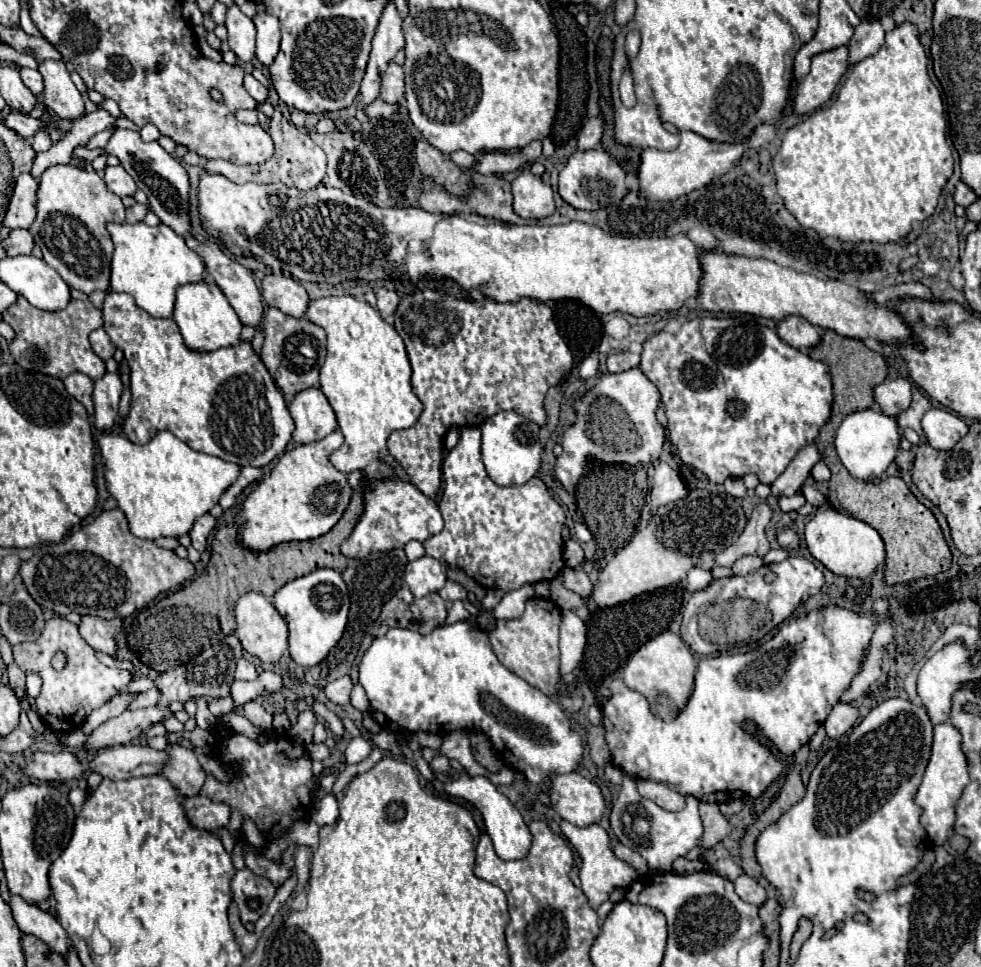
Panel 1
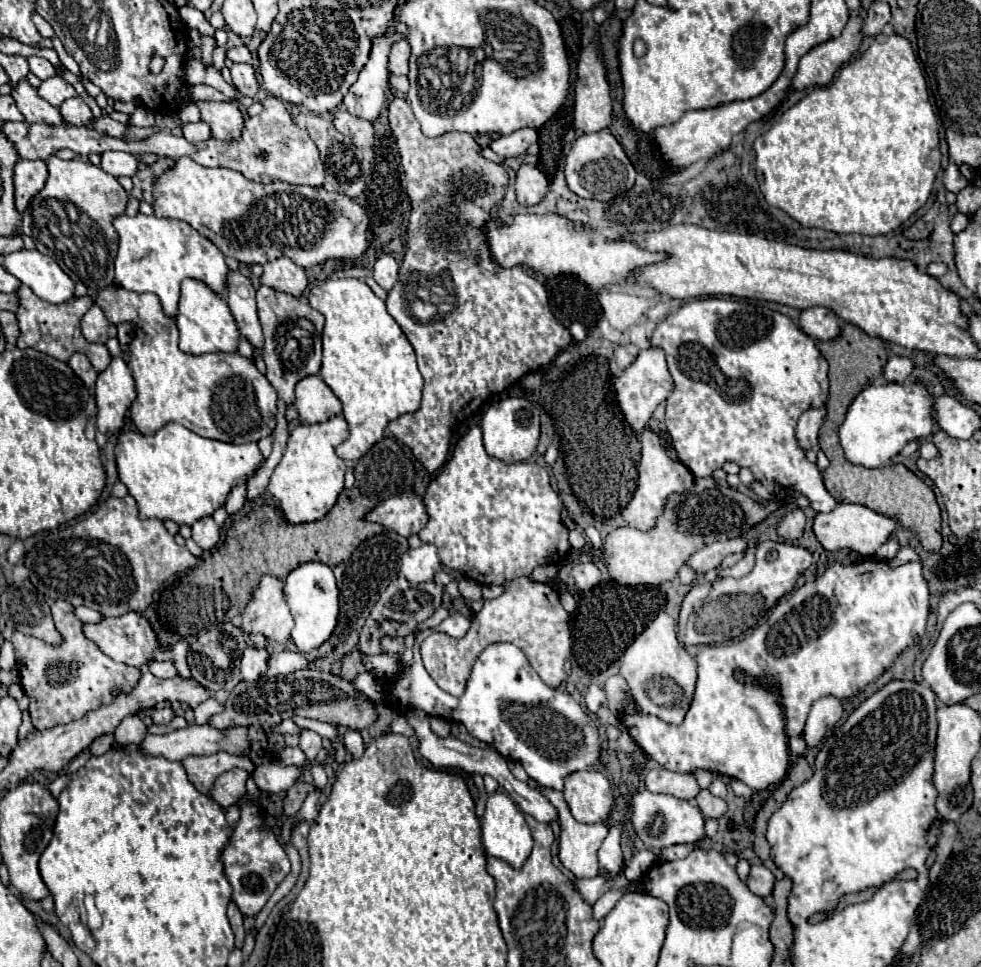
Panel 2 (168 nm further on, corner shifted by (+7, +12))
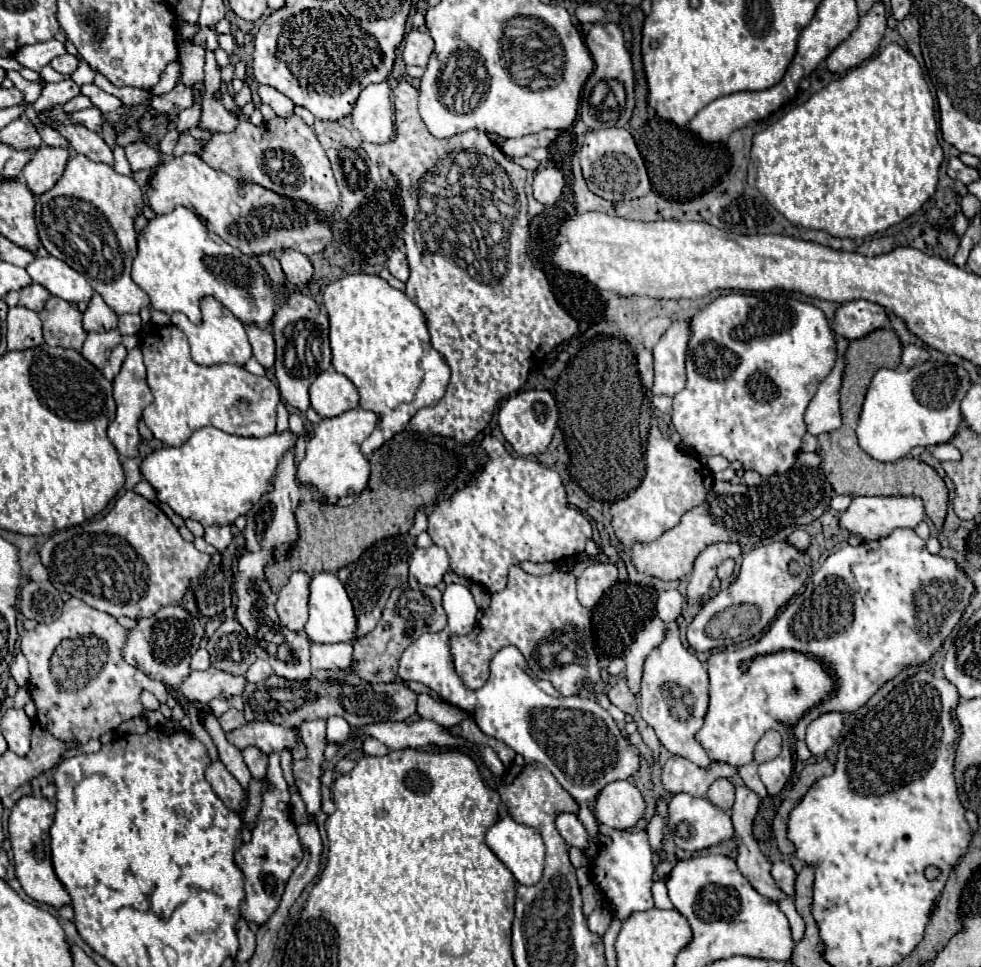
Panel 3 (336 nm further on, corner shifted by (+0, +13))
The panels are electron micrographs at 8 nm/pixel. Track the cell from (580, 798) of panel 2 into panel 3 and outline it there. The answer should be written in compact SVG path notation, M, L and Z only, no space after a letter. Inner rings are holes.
M632 781L610 783L596 799L596 819L614 829L634 829L644 811L644 797Z

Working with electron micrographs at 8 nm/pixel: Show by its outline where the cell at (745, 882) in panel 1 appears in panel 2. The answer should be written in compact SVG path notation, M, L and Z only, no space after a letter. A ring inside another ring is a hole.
M751 866L751 872L749 872L749 878L747 878L747 888L765 898L771 894L773 890L773 884L775 884L775 878L771 874L771 870L767 870L765 866Z

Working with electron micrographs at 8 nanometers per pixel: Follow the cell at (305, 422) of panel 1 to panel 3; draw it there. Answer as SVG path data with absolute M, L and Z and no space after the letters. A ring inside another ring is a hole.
M328 369L312 383L310 401L320 417L336 417L358 405L358 391L346 375Z

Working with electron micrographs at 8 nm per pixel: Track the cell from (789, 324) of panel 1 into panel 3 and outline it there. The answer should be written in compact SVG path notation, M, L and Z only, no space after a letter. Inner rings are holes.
M850 301L844 303L838 311L836 311L836 319L834 319L834 333L852 339L860 339L880 327L886 327L888 315L886 309L882 305L870 303L870 301Z

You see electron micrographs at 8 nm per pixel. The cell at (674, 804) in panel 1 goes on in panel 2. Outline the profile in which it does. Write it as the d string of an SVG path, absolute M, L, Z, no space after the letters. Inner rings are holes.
M661 766L645 772L643 782L645 782L645 788L649 792L671 794L671 796L683 798L683 800L693 800L699 794L699 790L701 790L693 774L669 772L669 770L661 768Z

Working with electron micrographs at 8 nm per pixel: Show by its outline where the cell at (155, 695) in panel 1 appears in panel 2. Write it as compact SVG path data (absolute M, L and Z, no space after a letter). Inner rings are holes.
M151 662L151 674L157 678L175 678L177 670L171 662Z

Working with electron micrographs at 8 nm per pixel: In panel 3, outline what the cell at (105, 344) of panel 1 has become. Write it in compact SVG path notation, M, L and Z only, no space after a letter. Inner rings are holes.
M94 295L84 311L84 329L86 331L108 331L118 325L118 315L104 303L100 295Z

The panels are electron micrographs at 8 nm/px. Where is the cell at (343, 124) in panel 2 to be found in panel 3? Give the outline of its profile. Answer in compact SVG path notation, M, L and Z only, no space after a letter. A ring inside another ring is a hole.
M400 81L396 87L394 87L394 107L396 107L396 113L394 113L394 127L396 127L396 137L384 145L364 145L364 151L368 153L370 161L372 163L378 163L378 165L386 165L390 169L390 173L398 179L400 183L400 197L402 197L402 209L404 209L404 215L406 215L406 223L404 223L404 245L406 245L406 257L408 257L408 263L410 263L410 277L406 281L406 295L412 303L416 303L422 313L426 315L428 319L428 331L430 331L430 337L432 337L432 347L436 351L440 351L450 369L452 369L452 377L450 377L450 383L448 383L448 389L446 389L446 395L432 407L426 407L426 409L420 409L412 419L410 419L410 427L418 433L434 433L434 435L444 435L444 437L454 437L456 441L460 443L468 443L472 441L480 431L484 431L488 427L488 423L492 421L492 415L494 415L494 409L496 405L516 393L524 383L526 383L526 377L532 367L532 361L536 359L542 359L544 355L548 355L554 347L558 347L560 343L568 341L576 331L578 331L578 323L556 303L552 291L550 291L550 285L548 285L548 279L546 275L536 269L532 265L532 261L528 259L526 255L526 237L530 233L530 221L528 221L528 201L526 201L526 193L524 193L524 183L526 183L526 169L516 165L514 161L510 161L500 149L498 145L494 145L484 131L478 131L478 129L470 129L470 131L464 131L460 135L454 135L454 137L448 137L448 139L438 139L438 137L432 137L430 131L426 129L424 121L420 119L420 113L418 113L418 97L416 97L416 89L414 87L408 87L408 81Z

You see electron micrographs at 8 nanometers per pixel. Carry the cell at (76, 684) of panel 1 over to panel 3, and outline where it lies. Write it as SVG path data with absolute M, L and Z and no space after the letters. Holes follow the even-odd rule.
M76 597L66 601L56 621L40 623L36 629L24 633L20 649L30 665L30 681L26 687L36 703L36 717L44 731L64 743L86 745L90 739L118 729L122 721L140 717L144 711L140 693L144 689L150 689L160 703L166 703L166 687L124 661L122 649L126 637L128 631L112 615ZM90 635L92 641L70 641Z

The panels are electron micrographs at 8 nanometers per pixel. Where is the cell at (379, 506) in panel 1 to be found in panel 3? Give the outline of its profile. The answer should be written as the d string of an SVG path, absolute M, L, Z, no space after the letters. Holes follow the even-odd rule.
M416 511L416 519L414 519L414 527L410 529L410 535L416 539L422 531L426 531L426 527L428 527L428 519L426 519L426 515L424 515L422 511Z

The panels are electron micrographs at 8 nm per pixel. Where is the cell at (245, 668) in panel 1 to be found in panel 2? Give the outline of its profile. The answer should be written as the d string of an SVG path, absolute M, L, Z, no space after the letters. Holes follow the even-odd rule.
M247 646L243 650L243 658L241 658L241 676L243 676L243 680L247 680L247 682L257 680L263 674L265 666L267 666L267 658L269 658L269 654L265 650L257 650L253 646Z

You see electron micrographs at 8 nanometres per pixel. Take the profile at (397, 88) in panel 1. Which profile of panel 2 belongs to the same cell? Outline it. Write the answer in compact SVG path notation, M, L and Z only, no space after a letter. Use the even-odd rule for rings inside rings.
M401 38L397 44L393 44L389 52L389 72L391 74L407 74L407 60L409 60L409 44L405 38Z

